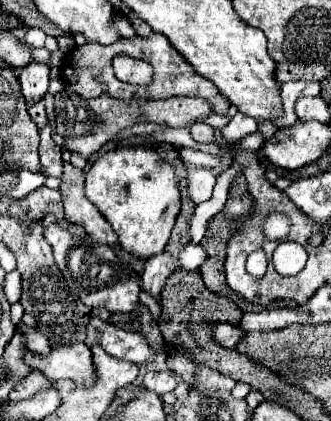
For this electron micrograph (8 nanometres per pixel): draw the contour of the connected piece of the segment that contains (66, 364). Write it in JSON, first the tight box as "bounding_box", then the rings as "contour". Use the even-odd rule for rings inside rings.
{"bounding_box":[23,342,93,386],"contour":[[[83,342],[51,348],[51,352],[45,356],[27,350],[23,358],[29,368],[39,370],[49,380],[75,380],[83,386],[93,382],[91,350]]]}

